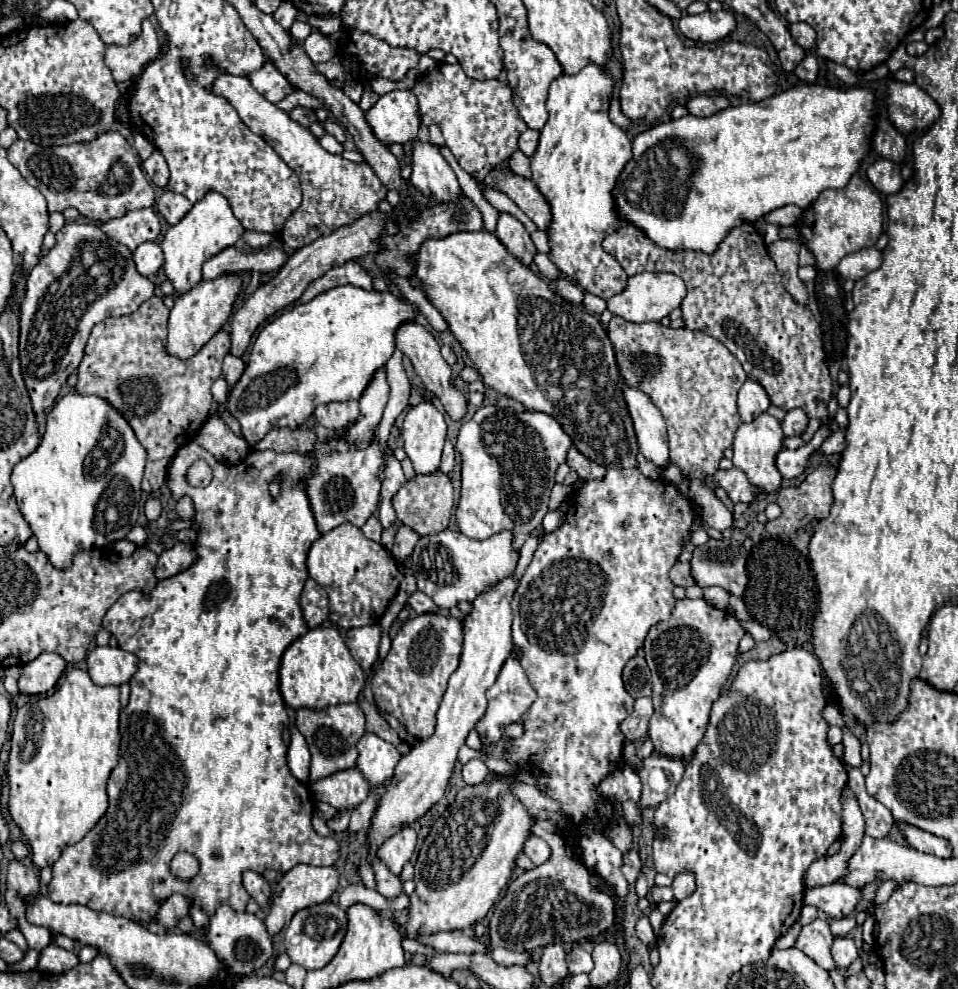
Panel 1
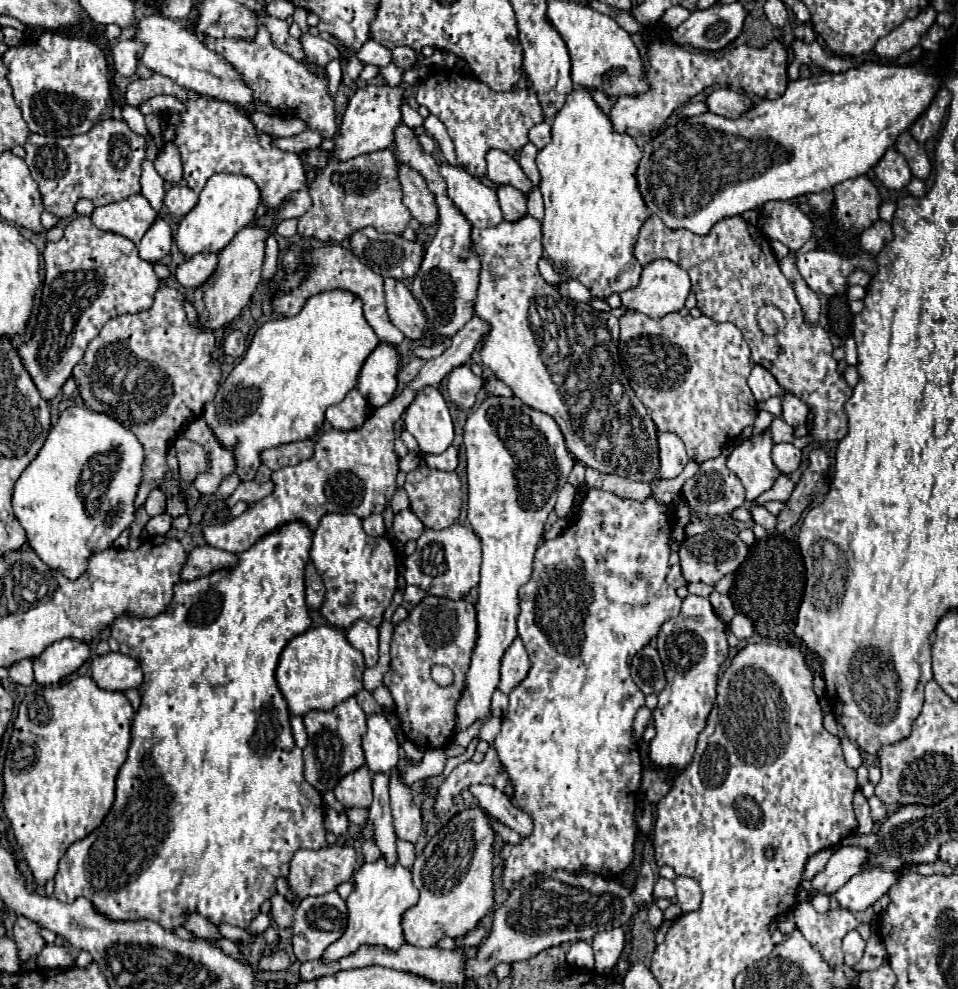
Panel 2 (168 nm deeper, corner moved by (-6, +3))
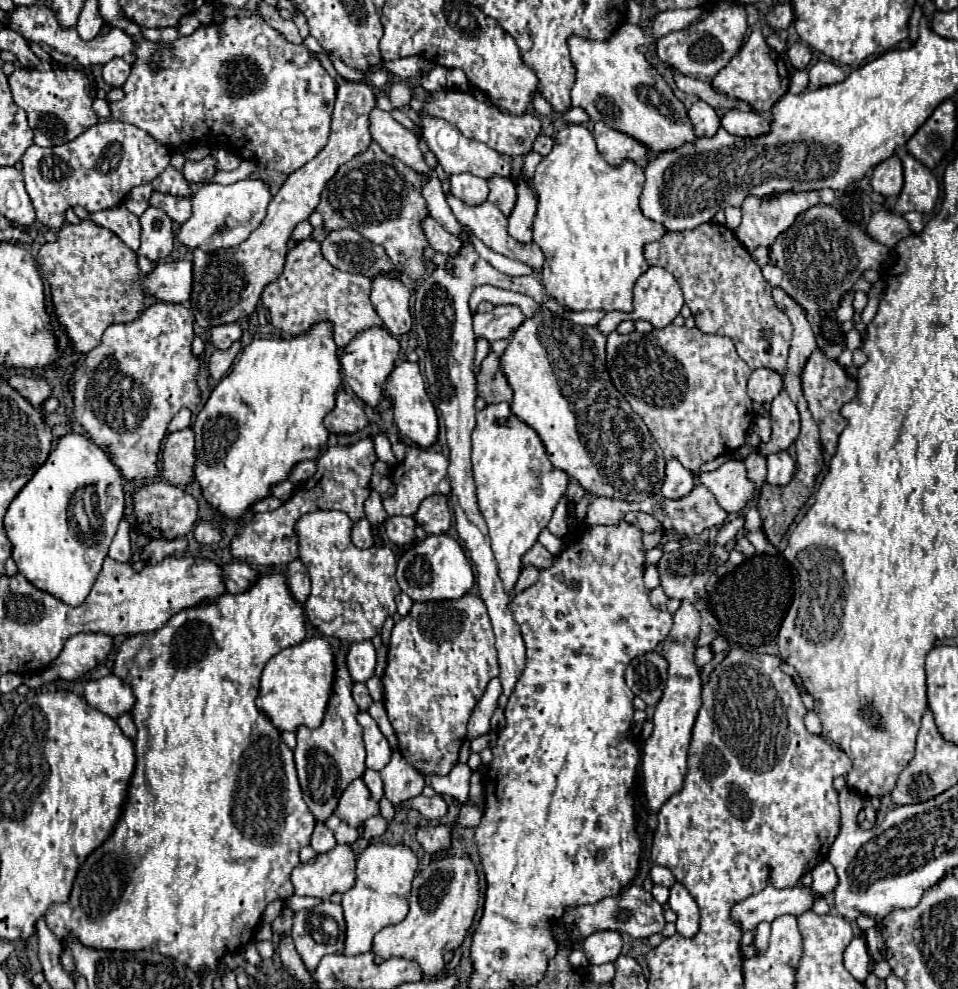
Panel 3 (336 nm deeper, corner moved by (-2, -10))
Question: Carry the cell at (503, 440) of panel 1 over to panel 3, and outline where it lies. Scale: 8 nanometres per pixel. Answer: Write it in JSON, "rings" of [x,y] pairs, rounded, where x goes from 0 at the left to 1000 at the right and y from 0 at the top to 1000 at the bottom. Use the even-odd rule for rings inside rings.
{"rings":[[[531,407],[508,410],[504,416],[498,418],[498,430],[492,438],[492,466],[498,490],[498,509],[510,533],[513,555],[521,573],[521,585],[525,587],[527,600],[533,600],[546,575],[546,561],[561,549],[565,535],[571,533],[581,507],[592,494],[594,480],[573,466],[565,442],[550,428],[546,428],[542,422],[535,420]]]}

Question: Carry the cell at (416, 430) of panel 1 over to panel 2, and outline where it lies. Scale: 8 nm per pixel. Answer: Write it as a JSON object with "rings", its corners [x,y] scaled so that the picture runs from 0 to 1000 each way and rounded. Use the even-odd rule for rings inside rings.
{"rings":[[[444,390],[423,415],[423,435],[427,435],[439,453],[439,459],[465,457],[473,447],[473,427],[460,396]]]}

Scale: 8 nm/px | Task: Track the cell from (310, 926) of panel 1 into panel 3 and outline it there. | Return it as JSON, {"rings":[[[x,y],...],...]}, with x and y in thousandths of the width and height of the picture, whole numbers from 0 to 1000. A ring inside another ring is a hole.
{"rings":[[[335,913],[308,923],[304,947],[320,982],[329,982],[337,966],[358,960],[360,931],[356,915]]]}

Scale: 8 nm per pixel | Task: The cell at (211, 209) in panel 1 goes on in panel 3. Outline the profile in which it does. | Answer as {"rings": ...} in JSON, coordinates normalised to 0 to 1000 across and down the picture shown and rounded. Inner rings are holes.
{"rings":[[[254,181],[241,187],[214,185],[199,201],[201,215],[197,223],[193,223],[185,236],[185,244],[193,248],[197,254],[212,252],[214,256],[222,256],[229,252],[239,252],[254,246],[264,232],[277,219],[279,207],[283,203],[281,187],[268,181]]]}

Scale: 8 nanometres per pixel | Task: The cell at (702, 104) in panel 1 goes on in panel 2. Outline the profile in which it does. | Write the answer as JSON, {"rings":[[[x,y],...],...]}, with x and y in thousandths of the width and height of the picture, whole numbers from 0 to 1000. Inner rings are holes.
{"rings":[[[763,89],[746,91],[738,99],[738,105],[740,105],[740,113],[746,113],[746,115],[757,117],[757,119],[771,119],[773,115],[778,115],[780,111],[786,109],[786,103],[780,95],[767,93]]]}

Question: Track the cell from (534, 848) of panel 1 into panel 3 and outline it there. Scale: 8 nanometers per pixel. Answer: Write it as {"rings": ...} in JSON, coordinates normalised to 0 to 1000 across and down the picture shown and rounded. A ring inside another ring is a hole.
{"rings":[[[477,771],[467,784],[446,784],[444,792],[454,798],[458,804],[469,804],[477,808],[481,814],[490,812],[490,786],[492,778],[490,774]]]}

